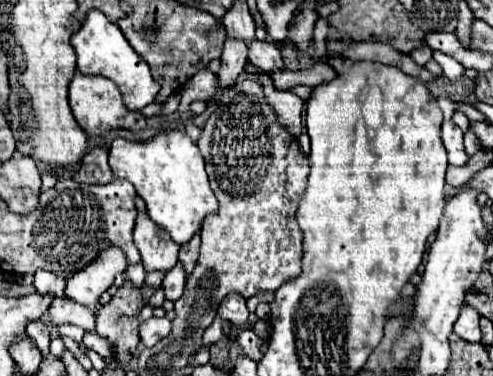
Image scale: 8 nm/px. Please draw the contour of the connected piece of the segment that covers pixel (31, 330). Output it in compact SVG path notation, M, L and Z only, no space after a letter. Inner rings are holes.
M29 320L29 324L27 324L27 336L35 340L35 344L37 344L37 348L41 350L43 356L49 354L49 342L51 342L51 338L49 338L47 324L43 324L41 320Z

